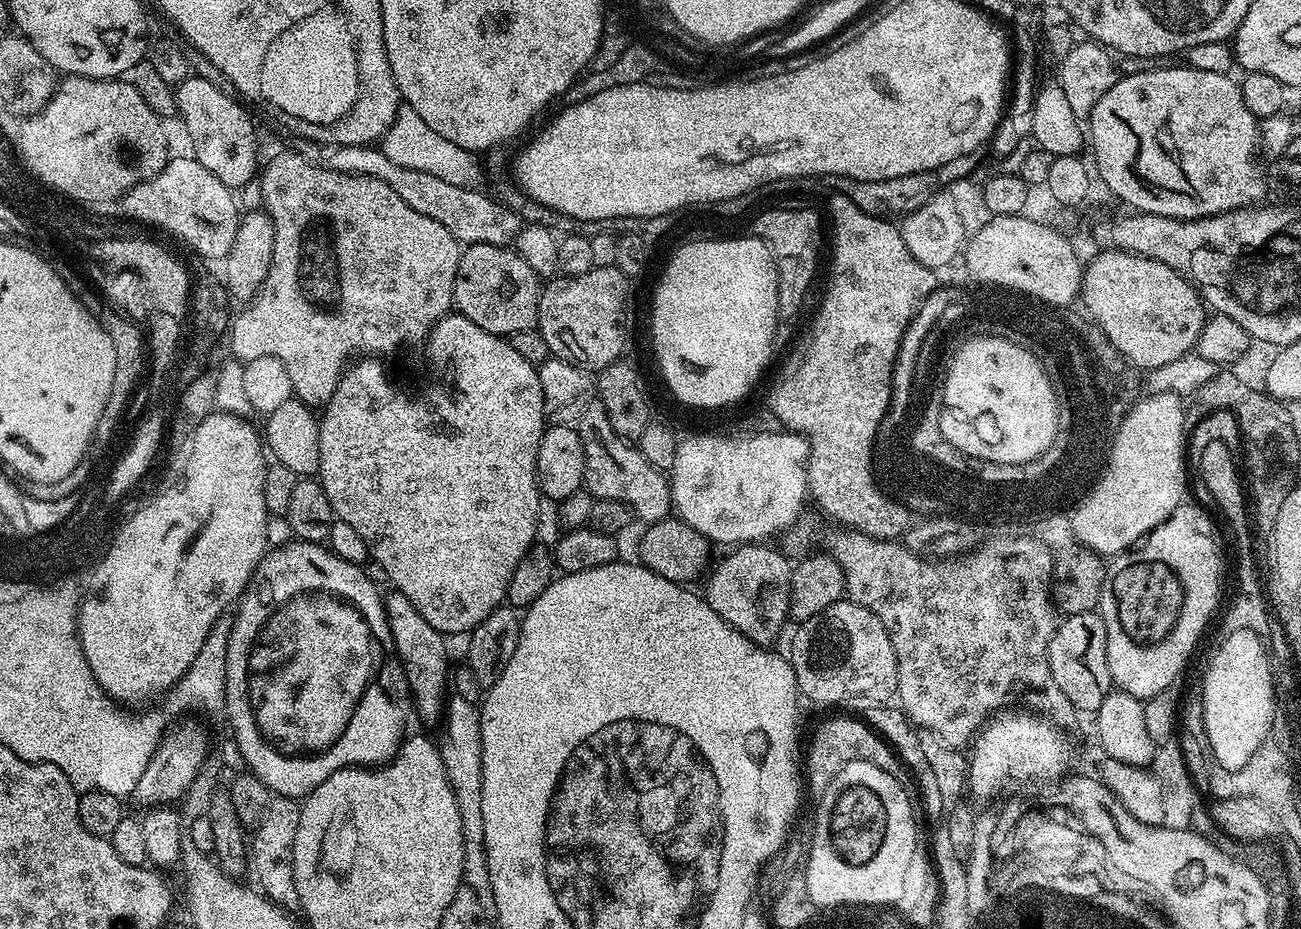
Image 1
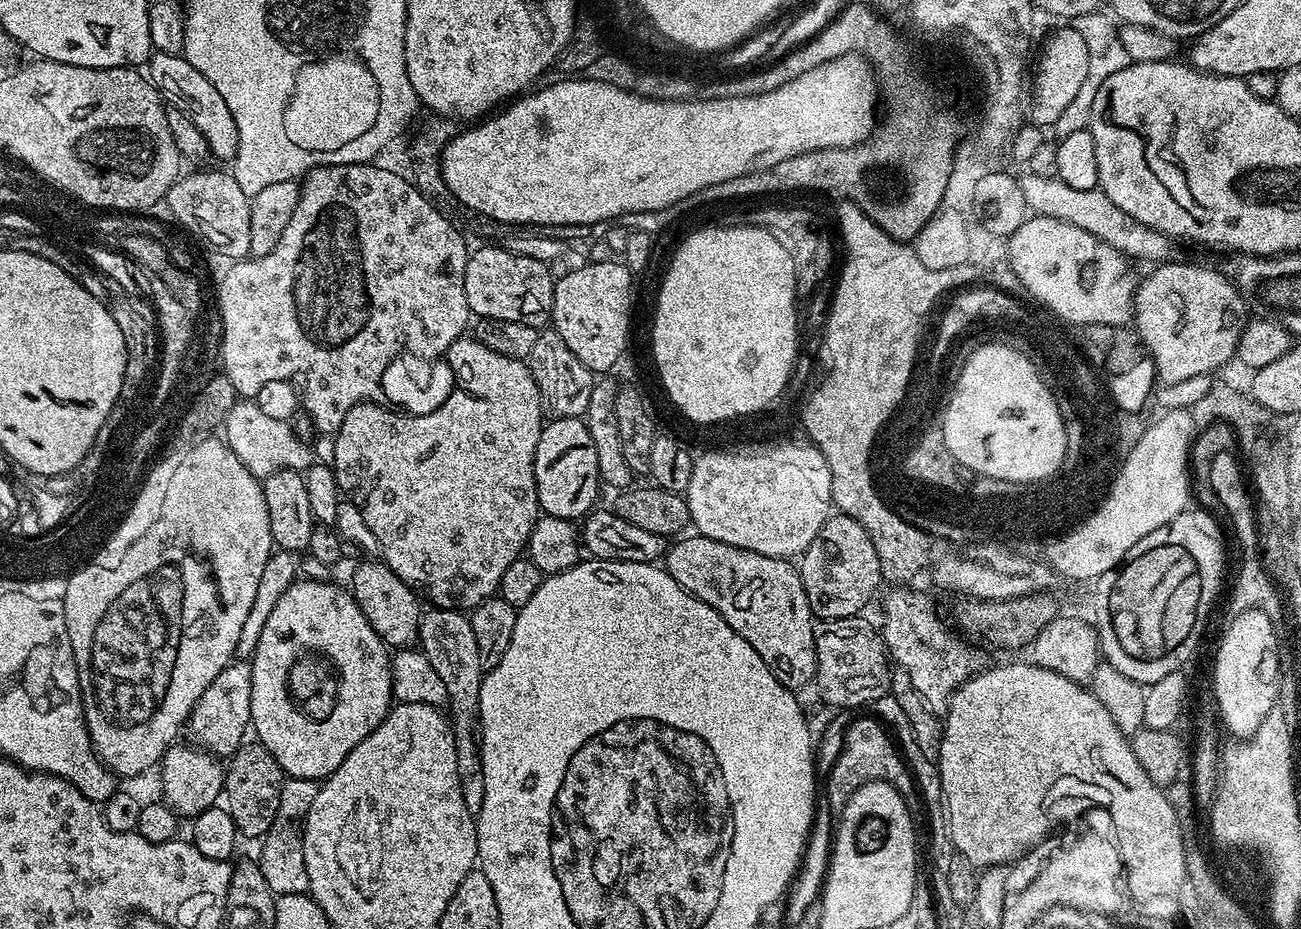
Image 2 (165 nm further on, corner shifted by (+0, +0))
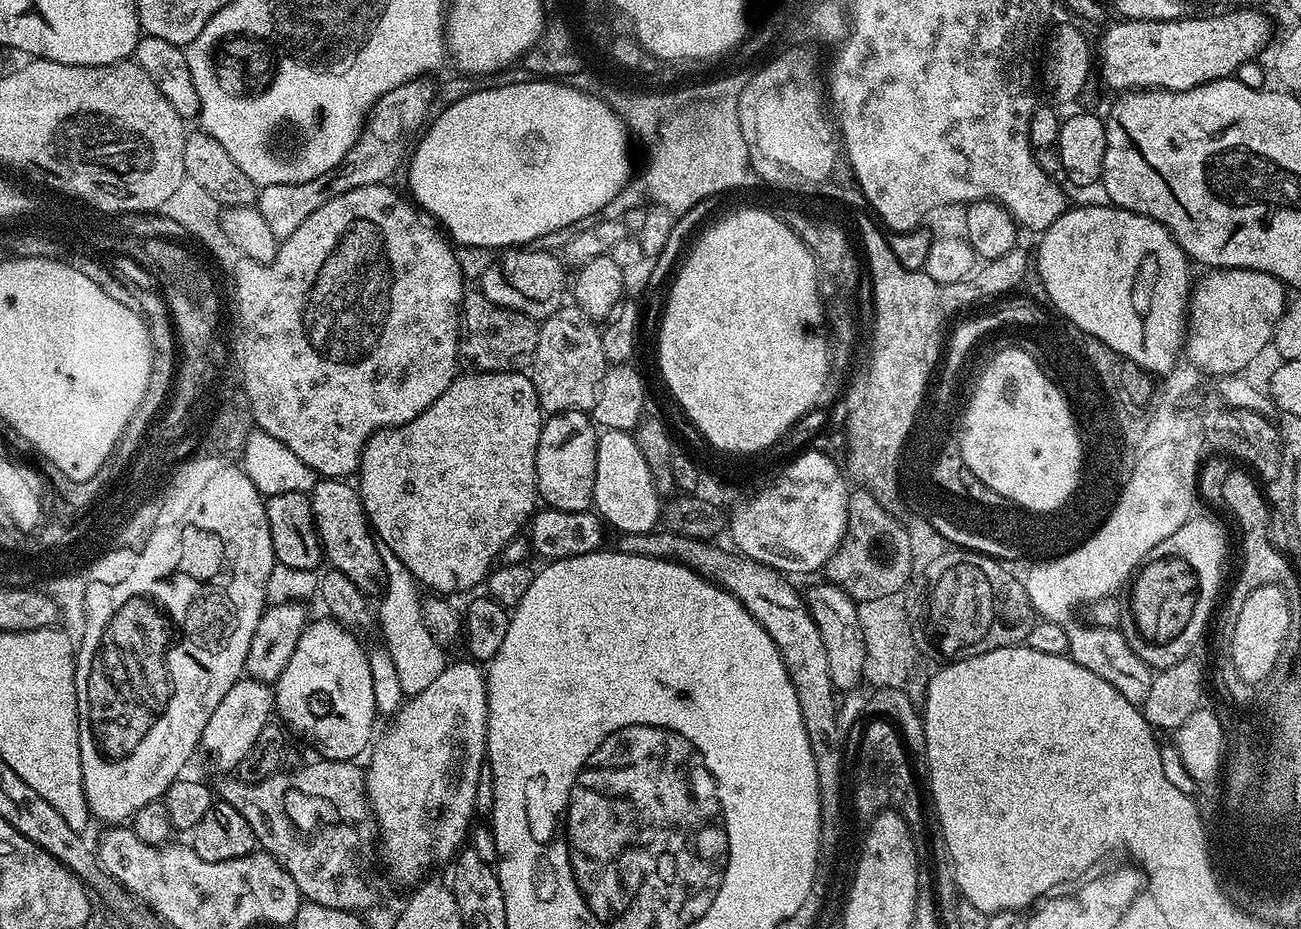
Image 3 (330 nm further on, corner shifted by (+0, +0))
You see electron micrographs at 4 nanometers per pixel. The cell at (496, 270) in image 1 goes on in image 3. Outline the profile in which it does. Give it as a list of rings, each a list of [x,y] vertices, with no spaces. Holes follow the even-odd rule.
[[[520,246],[515,250],[508,250],[503,254],[497,255],[500,257],[480,276],[479,291],[490,302],[494,302],[503,308],[518,310],[539,322],[544,317],[554,314],[554,310],[558,310],[565,303],[564,292],[566,296],[566,284],[564,288],[564,266],[566,267],[566,264],[555,251],[535,250],[536,252],[531,252],[532,250],[531,247]]]

